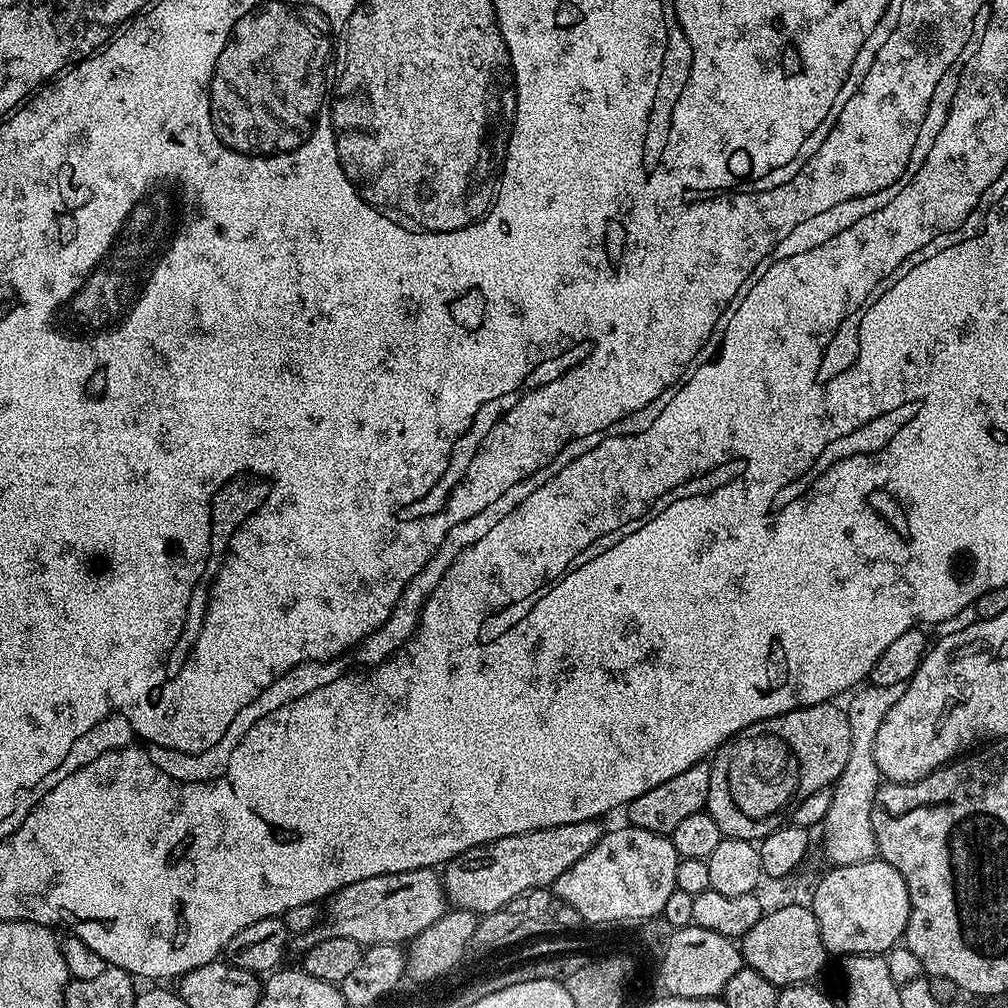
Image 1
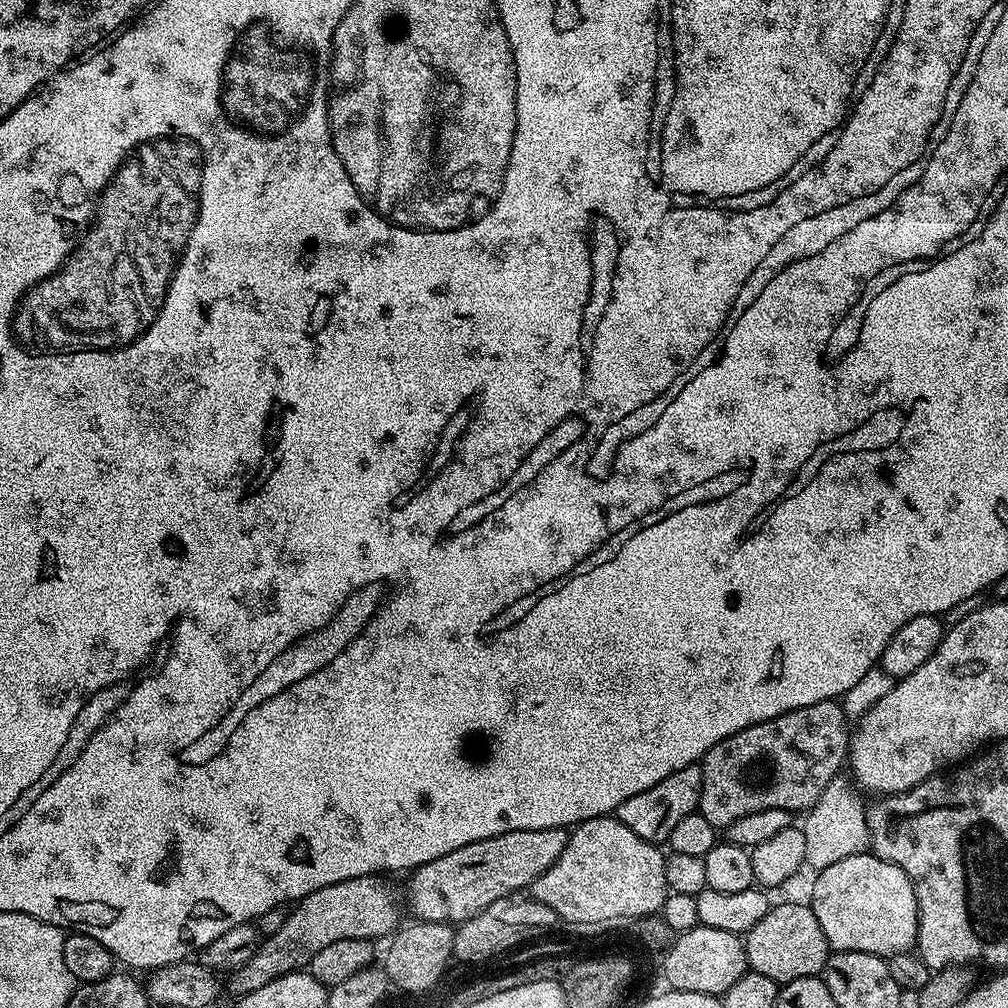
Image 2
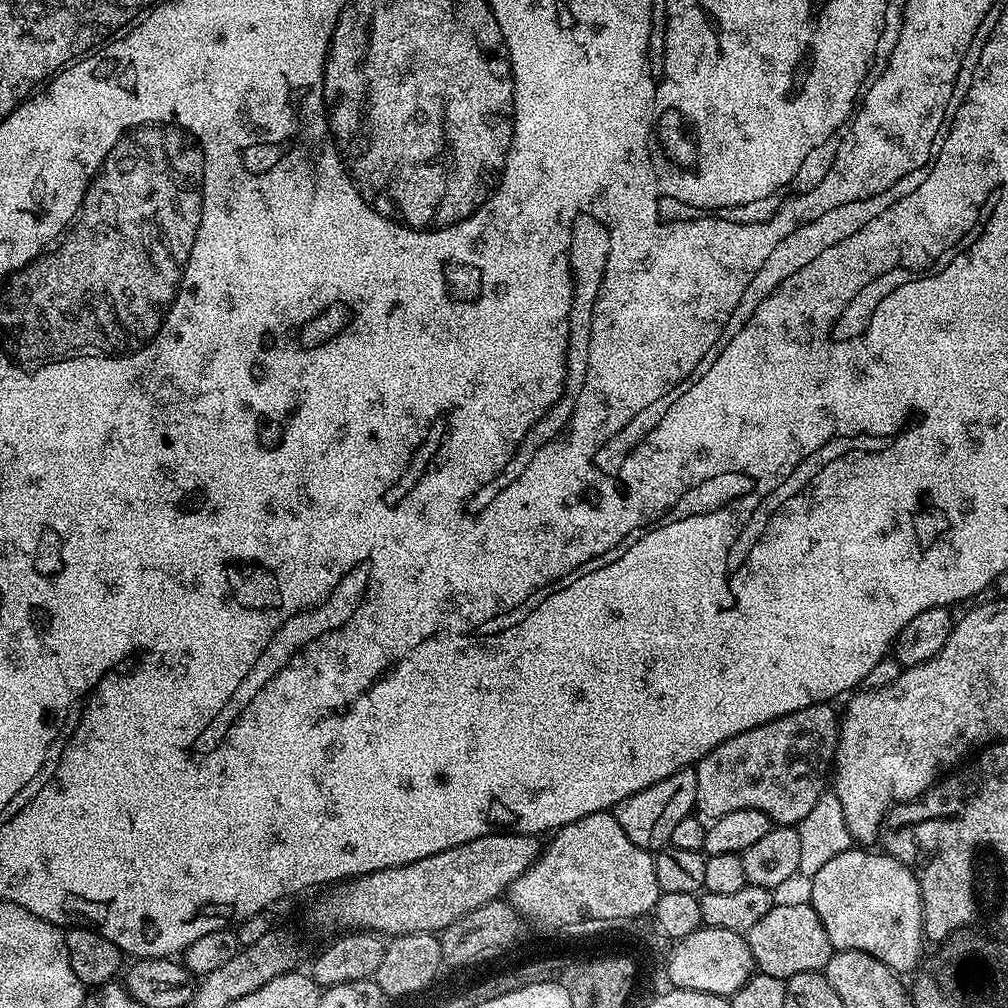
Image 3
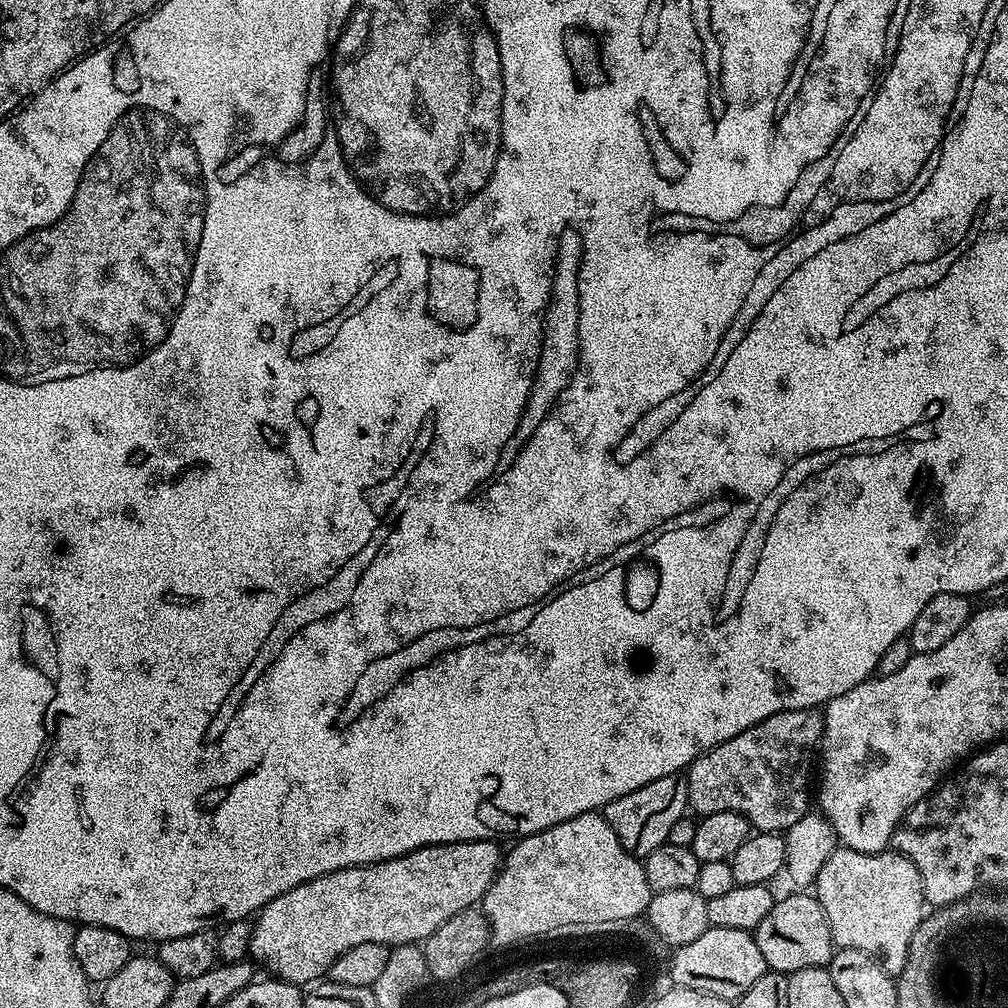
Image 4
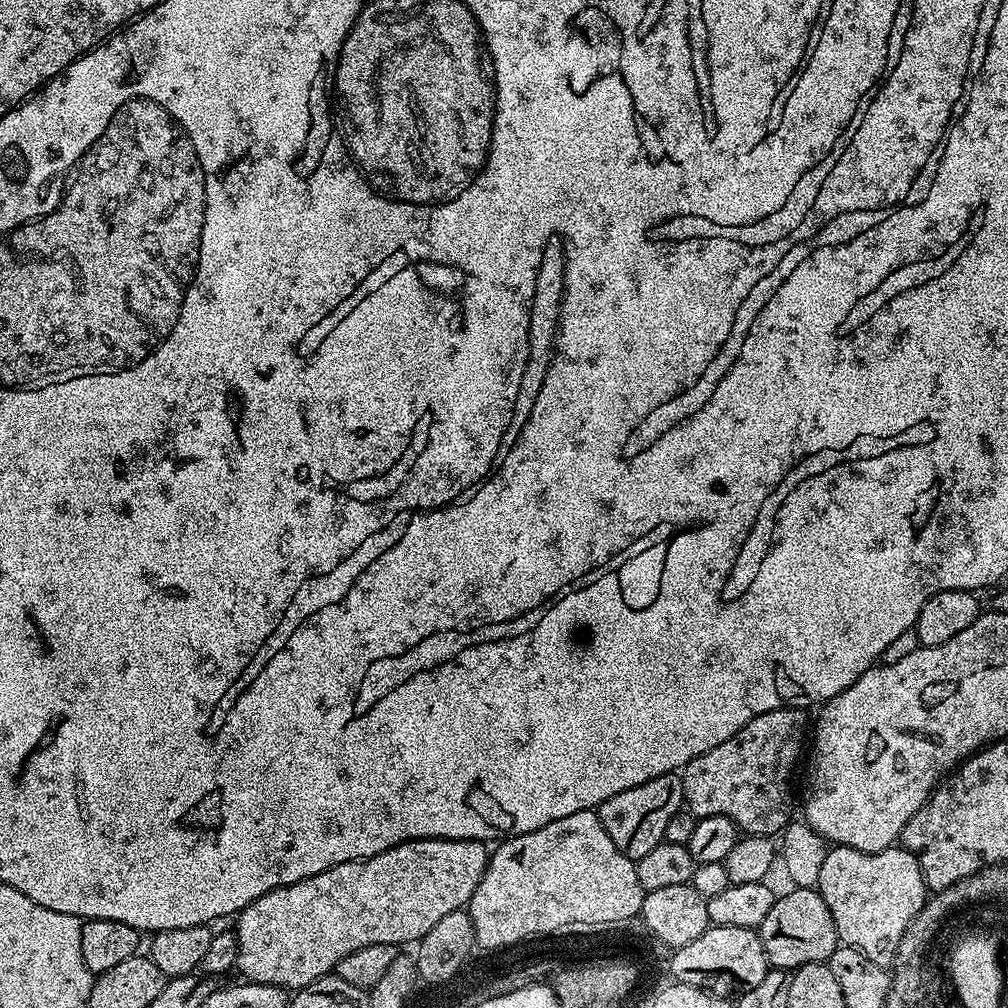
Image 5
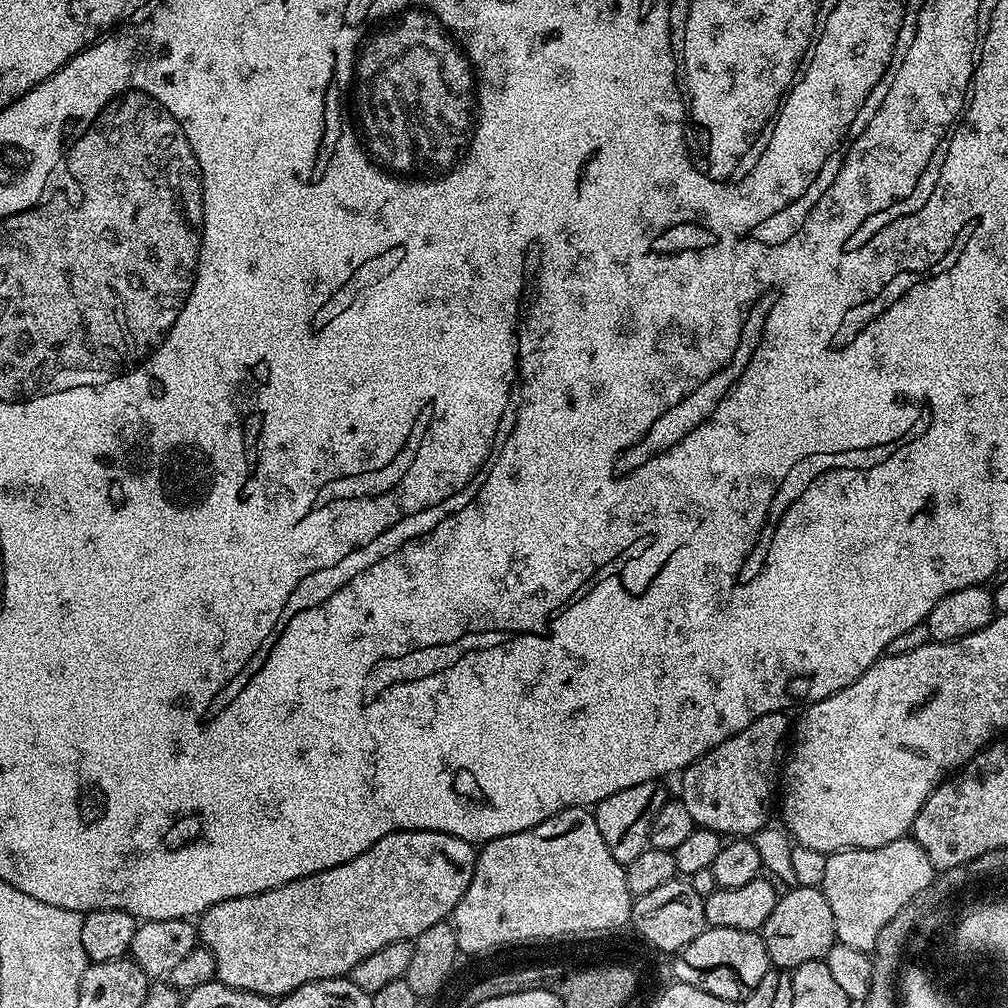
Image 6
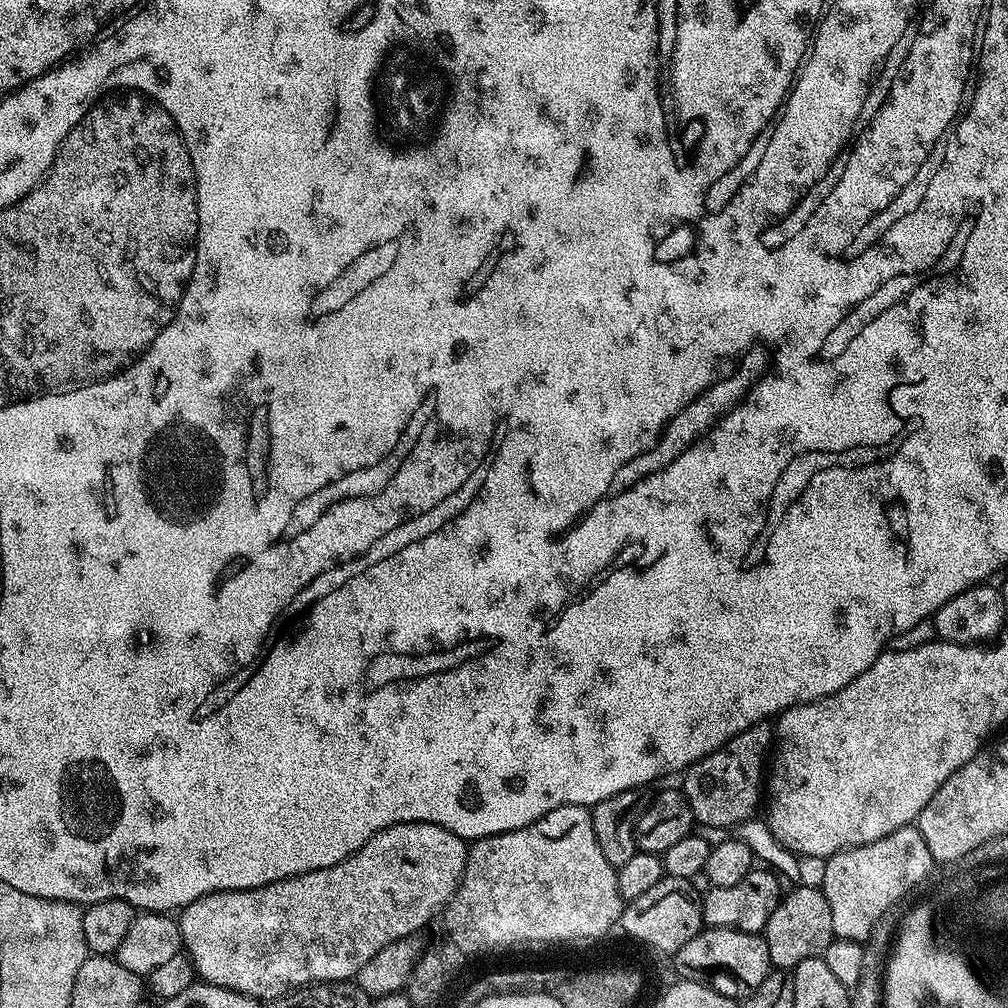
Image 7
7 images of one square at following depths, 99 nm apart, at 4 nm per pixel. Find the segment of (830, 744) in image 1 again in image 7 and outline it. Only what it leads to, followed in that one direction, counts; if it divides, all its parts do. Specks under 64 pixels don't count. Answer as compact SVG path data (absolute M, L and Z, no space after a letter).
M771 723L755 724L742 734L730 738L718 750L701 758L683 773L682 791L697 825L709 824L712 828L739 826L743 820L757 815L756 807L762 804L762 785L766 780L766 757L774 744Z

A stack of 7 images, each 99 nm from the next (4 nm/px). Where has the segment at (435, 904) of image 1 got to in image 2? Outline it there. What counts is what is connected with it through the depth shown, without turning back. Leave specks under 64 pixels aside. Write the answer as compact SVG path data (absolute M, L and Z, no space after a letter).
M383 875L350 878L334 886L322 886L322 890L314 890L309 896L303 896L287 913L282 926L261 943L250 962L227 977L228 988L233 992L233 997L254 994L254 990L262 990L262 986L274 982L274 978L305 971L314 954L319 954L325 946L330 946L330 942L338 942L342 938L376 942L379 941L379 936L391 937L402 924L402 900L401 897L400 900L396 897L388 880L391 879Z

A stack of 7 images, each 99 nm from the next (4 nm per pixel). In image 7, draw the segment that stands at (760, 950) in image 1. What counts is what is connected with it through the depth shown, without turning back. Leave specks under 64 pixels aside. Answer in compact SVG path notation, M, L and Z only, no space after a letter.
M796 886L792 893L785 895L770 914L763 930L766 950L770 950L772 967L776 970L791 970L806 958L823 956L826 946L834 938L834 922L830 918L830 902L826 902L820 888Z

